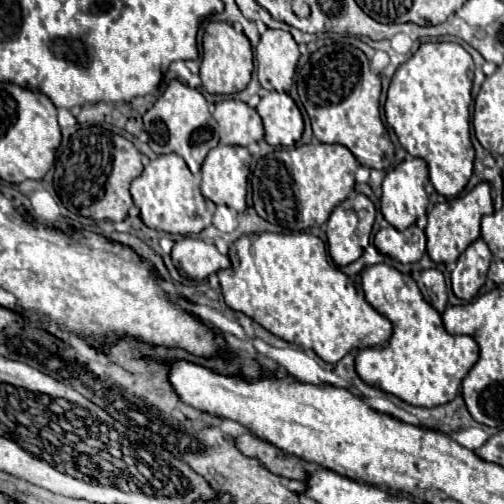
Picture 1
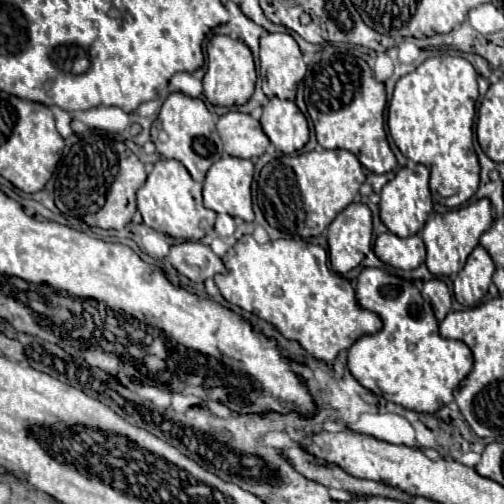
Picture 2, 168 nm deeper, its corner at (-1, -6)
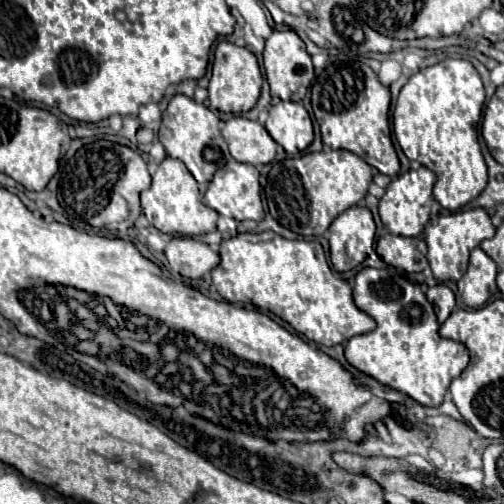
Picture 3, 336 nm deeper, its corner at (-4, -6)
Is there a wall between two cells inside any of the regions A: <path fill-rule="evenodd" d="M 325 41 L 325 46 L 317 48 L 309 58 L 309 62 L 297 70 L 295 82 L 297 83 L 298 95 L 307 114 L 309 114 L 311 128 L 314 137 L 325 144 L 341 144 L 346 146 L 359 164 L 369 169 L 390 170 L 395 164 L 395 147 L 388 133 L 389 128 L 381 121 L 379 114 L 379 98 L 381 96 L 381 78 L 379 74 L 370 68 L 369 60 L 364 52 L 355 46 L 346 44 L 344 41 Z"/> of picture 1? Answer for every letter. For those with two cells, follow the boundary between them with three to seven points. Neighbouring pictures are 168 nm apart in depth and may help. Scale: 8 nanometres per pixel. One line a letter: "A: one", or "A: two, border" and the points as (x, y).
A: one

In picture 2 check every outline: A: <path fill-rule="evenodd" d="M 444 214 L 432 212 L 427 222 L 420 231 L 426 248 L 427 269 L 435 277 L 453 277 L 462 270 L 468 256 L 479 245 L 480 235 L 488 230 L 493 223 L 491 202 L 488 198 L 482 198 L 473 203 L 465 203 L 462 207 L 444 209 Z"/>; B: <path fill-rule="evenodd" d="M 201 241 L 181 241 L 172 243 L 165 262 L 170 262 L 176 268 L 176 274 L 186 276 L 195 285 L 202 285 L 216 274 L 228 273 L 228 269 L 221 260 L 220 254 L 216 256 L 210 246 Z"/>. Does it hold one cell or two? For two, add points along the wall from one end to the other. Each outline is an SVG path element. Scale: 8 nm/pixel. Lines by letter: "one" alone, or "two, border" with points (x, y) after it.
A: one
B: one

